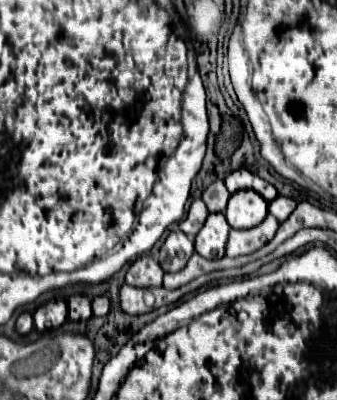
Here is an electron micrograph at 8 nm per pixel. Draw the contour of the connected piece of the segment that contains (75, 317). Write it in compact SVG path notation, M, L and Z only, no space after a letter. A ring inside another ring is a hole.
M74 295L68 301L68 319L70 321L88 321L92 317L90 299L84 295Z

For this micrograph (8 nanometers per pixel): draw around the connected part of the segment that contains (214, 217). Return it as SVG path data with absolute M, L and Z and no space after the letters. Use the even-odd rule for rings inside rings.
M222 213L208 215L196 237L196 251L206 259L222 259L230 225Z

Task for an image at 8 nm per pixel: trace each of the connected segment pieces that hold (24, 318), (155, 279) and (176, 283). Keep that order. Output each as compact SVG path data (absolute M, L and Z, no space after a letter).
M22 313L22 315L18 317L18 321L16 321L16 331L18 331L20 335L28 335L28 333L32 331L32 327L34 327L32 315L30 315L30 313Z
M142 255L130 265L126 273L126 283L136 285L136 287L160 287L162 275L164 271L160 269L160 265L152 257Z
M184 271L166 273L166 275L164 275L164 287L176 289L176 287L182 287L182 285L184 285Z

